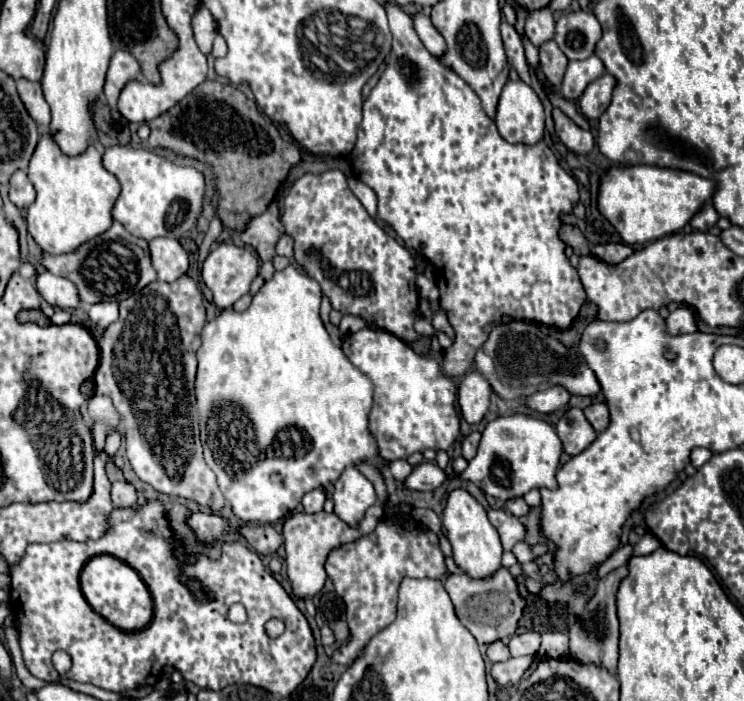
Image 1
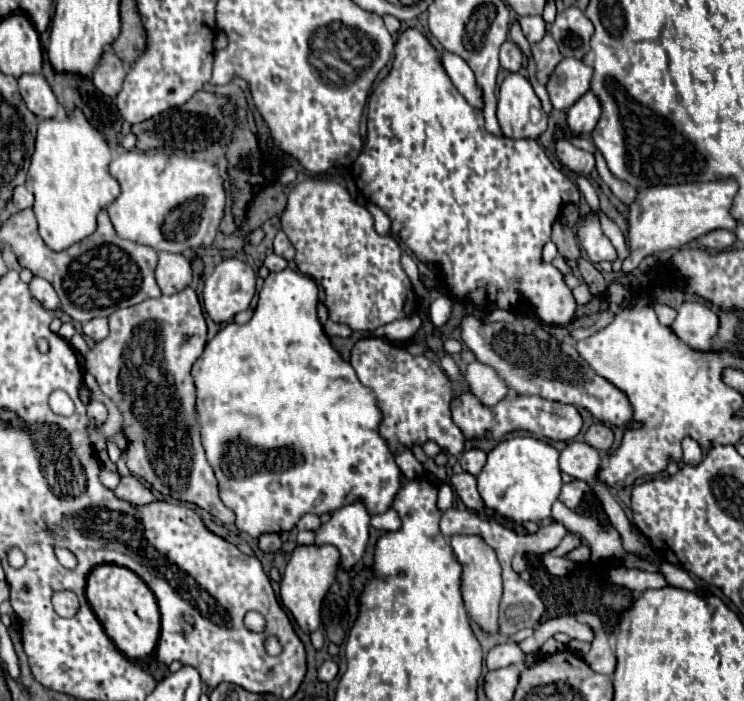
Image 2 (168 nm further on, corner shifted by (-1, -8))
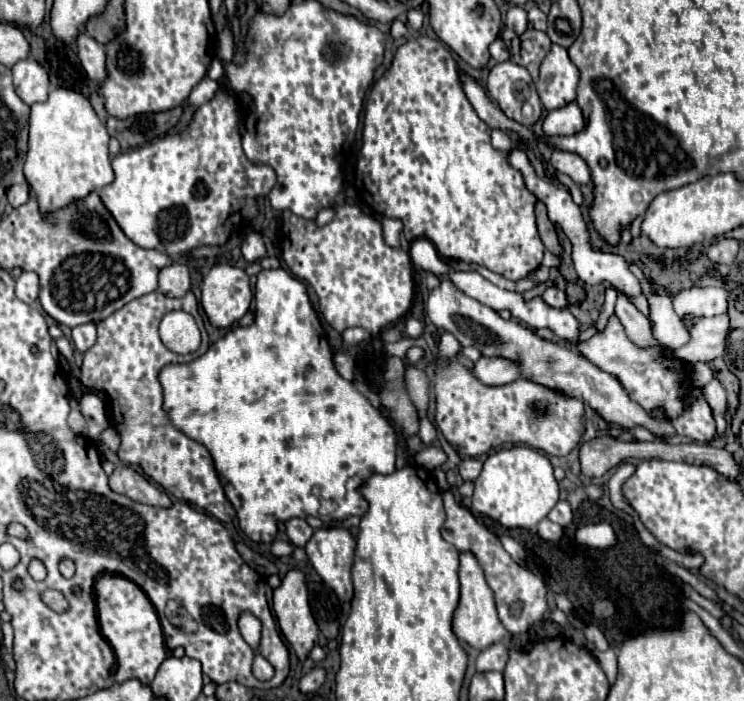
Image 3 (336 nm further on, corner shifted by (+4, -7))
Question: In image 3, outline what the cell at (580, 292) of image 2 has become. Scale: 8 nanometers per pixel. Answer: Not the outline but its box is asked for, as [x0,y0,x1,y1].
[542,287,568,307]

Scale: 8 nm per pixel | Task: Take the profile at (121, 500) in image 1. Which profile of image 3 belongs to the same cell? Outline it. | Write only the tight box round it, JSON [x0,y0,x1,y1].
[110,467,172,507]

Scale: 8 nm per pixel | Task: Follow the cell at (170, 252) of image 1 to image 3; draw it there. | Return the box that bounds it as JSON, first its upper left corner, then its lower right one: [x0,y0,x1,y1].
[158,263,190,297]

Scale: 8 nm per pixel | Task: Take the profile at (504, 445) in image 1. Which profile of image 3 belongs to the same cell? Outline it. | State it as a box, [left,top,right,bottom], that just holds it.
[472,447,558,531]

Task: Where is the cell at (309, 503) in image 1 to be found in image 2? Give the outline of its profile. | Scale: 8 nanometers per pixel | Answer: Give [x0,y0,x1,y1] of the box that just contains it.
[297,514,321,530]

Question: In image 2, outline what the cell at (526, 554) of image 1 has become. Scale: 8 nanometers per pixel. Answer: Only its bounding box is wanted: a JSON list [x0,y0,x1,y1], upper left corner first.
[547,536,579,556]

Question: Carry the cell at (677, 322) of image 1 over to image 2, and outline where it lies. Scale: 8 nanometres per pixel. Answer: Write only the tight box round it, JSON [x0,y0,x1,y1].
[671,302,717,350]

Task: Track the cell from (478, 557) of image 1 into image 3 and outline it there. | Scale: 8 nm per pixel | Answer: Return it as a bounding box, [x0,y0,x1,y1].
[452,553,508,651]

